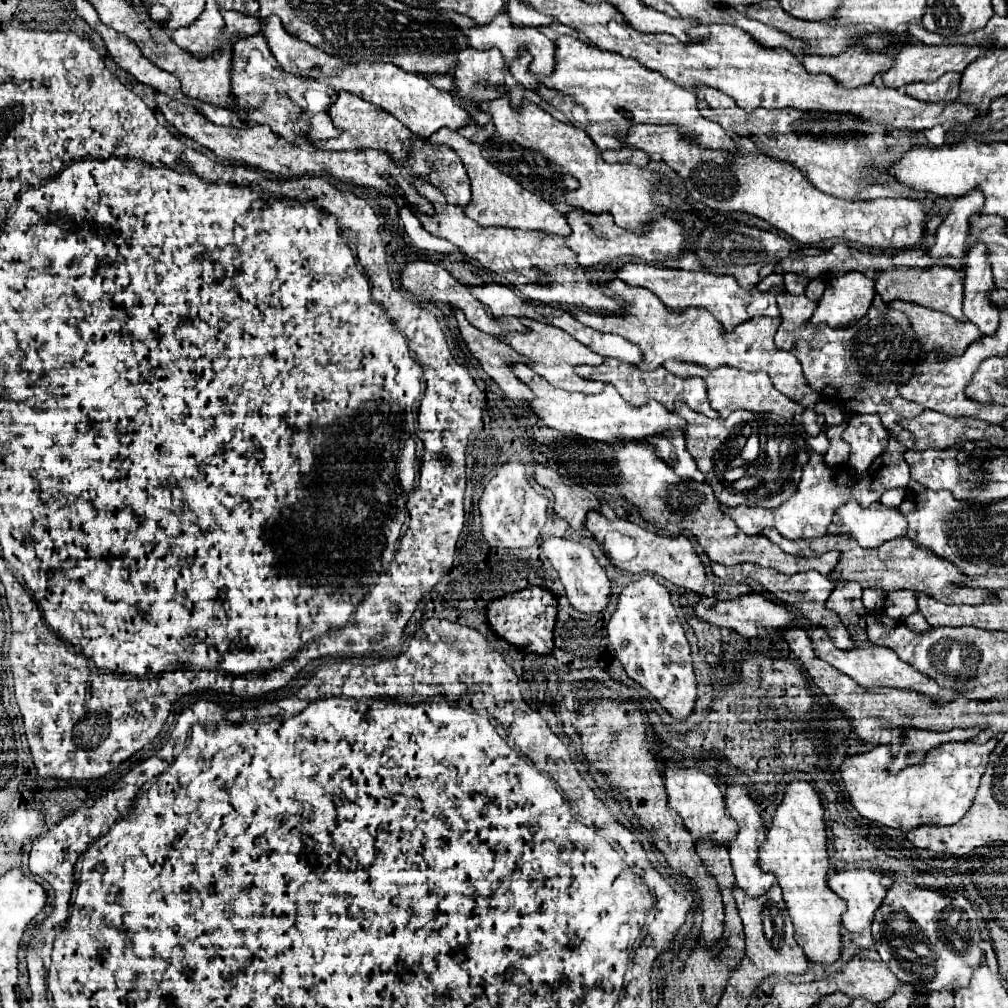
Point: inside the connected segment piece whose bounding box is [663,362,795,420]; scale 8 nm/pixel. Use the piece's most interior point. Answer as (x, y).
(729, 389)

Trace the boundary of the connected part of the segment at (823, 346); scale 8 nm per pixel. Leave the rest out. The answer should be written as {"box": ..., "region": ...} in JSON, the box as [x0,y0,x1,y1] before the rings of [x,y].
{"box":[775,292,923,450],"region":[[[789,292],[779,294],[781,326],[775,334],[775,344],[781,350],[791,352],[803,366],[807,384],[825,400],[839,406],[847,416],[853,414],[879,414],[885,430],[897,436],[899,444],[907,450],[913,448],[911,432],[899,424],[903,418],[913,418],[923,408],[905,398],[883,398],[893,396],[893,388],[899,386],[901,378],[915,376],[915,362],[911,356],[921,352],[921,342],[915,338],[915,330],[909,318],[897,310],[891,310],[879,294],[875,294],[869,312],[853,326],[829,328],[827,324],[813,326],[811,316],[817,304],[807,296],[795,296]]]}

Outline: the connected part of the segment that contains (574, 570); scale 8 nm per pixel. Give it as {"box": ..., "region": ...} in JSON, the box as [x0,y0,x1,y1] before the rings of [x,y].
{"box":[543,534,611,614],"region":[[[551,534],[543,536],[543,550],[545,550],[545,556],[549,558],[549,562],[553,564],[553,568],[557,570],[571,606],[575,606],[581,612],[599,614],[609,602],[611,582],[609,582],[605,570],[599,566],[593,552],[573,538],[559,538],[559,536],[551,536]]]}

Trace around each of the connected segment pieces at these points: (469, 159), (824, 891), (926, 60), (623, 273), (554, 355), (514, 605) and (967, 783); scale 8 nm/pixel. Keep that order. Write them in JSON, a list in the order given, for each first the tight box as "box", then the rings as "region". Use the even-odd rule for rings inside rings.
[{"box":[429,128,571,238],"region":[[[441,128],[431,136],[429,142],[447,144],[447,146],[455,148],[459,158],[463,160],[463,164],[467,168],[467,174],[471,178],[471,202],[469,202],[469,206],[465,206],[465,214],[471,220],[475,220],[479,226],[505,226],[505,228],[523,228],[523,230],[537,230],[539,228],[543,232],[549,232],[549,234],[561,236],[561,238],[567,238],[571,234],[571,228],[567,224],[565,214],[555,210],[553,204],[545,202],[537,194],[525,190],[511,176],[497,170],[491,162],[487,162],[481,156],[479,146],[473,144],[471,140],[463,138],[457,132],[451,132],[449,128]]]},{"box":[759,780,843,964],"region":[[[791,780],[775,810],[767,838],[759,848],[759,866],[773,872],[795,926],[795,940],[811,962],[831,964],[841,954],[841,914],[843,900],[827,886],[829,858],[823,826],[823,806],[819,794],[807,780]]]},{"box":[881,46,985,88],"region":[[[903,46],[901,50],[895,52],[893,56],[893,66],[885,72],[881,72],[881,78],[885,80],[887,86],[891,88],[901,88],[909,82],[931,82],[935,78],[941,78],[945,72],[963,72],[977,56],[981,56],[985,50],[977,46]]]},{"box":[617,262,779,330],"region":[[[629,262],[625,264],[619,272],[617,278],[631,284],[631,286],[645,286],[649,288],[655,296],[663,298],[663,302],[675,310],[681,312],[687,306],[701,306],[709,310],[725,330],[733,330],[737,324],[747,322],[755,314],[763,316],[779,316],[775,298],[771,292],[759,292],[757,288],[745,290],[739,286],[739,282],[733,276],[727,274],[715,274],[711,270],[679,270],[679,268],[665,268],[665,266],[651,266],[647,262]],[[749,304],[767,304],[763,310],[749,310]]]},{"box":[501,320,607,394],"region":[[[523,320],[525,326],[531,328],[531,332],[527,334],[517,334],[517,332],[511,332],[511,334],[505,334],[501,336],[501,340],[507,340],[519,354],[525,354],[531,362],[529,366],[539,372],[549,384],[557,386],[557,388],[563,388],[563,390],[569,390],[569,392],[583,392],[583,394],[595,394],[599,390],[603,390],[607,386],[607,382],[597,382],[597,380],[585,380],[581,376],[575,374],[575,366],[579,364],[593,364],[593,362],[603,362],[605,358],[591,352],[587,346],[583,346],[581,342],[577,342],[571,334],[551,326],[551,324],[543,324],[543,322],[537,322],[537,320]]]},{"box":[487,586,557,654],"region":[[[529,586],[525,590],[513,592],[513,596],[495,598],[487,604],[487,622],[491,630],[517,648],[525,648],[525,652],[533,654],[549,654],[553,650],[553,626],[557,616],[557,600],[555,596],[537,586]]]},{"box":[841,738,997,830],"region":[[[991,738],[985,744],[941,744],[931,748],[923,762],[907,766],[899,772],[891,772],[889,764],[893,762],[891,746],[879,744],[867,754],[857,754],[847,758],[841,764],[841,774],[847,784],[849,798],[855,810],[879,824],[901,828],[901,830],[915,830],[919,826],[943,826],[955,824],[963,818],[965,810],[971,806],[983,770],[987,766],[987,756],[993,752],[997,738]]]}]

